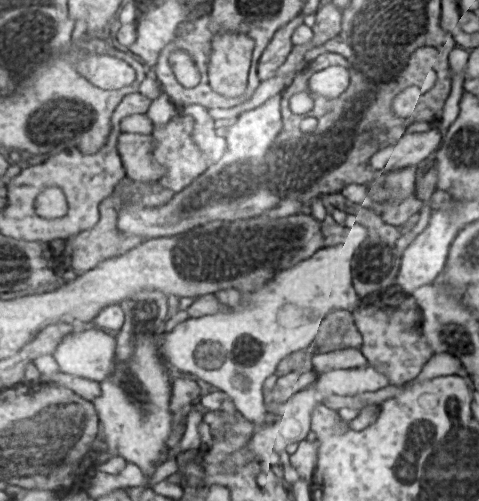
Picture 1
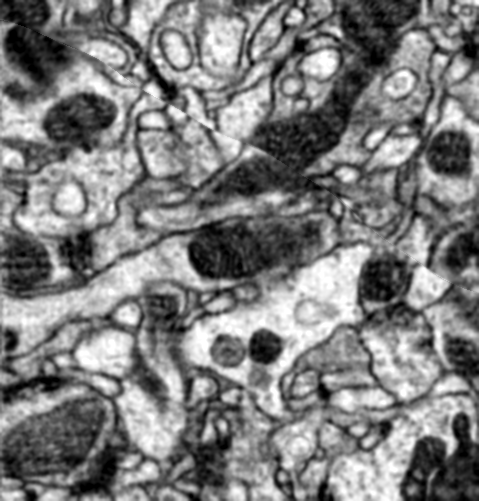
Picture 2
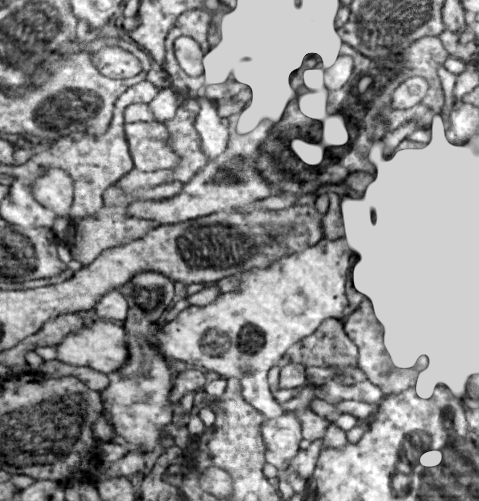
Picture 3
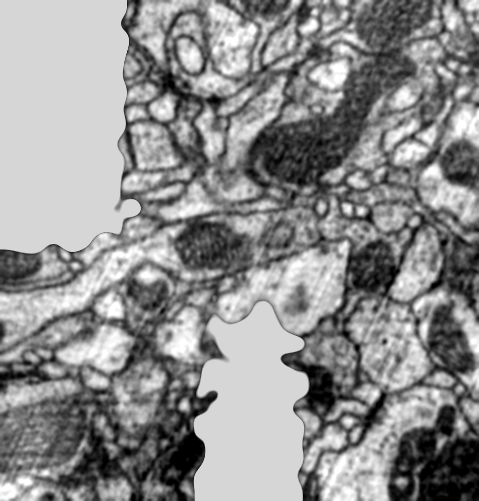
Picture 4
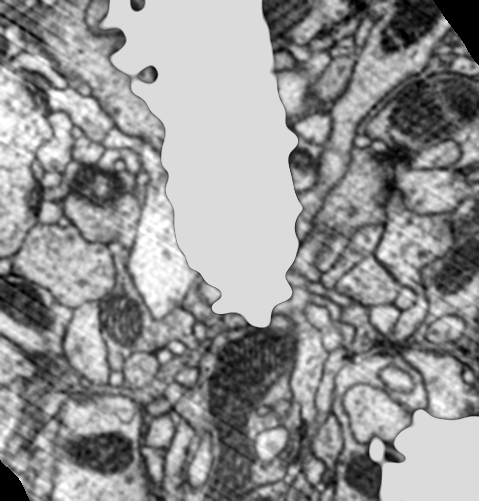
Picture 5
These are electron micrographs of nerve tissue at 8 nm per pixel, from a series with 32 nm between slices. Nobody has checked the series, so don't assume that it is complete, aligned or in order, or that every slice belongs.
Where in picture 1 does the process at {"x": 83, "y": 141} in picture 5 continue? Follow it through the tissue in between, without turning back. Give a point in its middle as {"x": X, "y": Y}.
{"x": 357, "y": 491}

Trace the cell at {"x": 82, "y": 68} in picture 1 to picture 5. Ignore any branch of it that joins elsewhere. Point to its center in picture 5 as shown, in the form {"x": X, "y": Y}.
{"x": 446, "y": 329}

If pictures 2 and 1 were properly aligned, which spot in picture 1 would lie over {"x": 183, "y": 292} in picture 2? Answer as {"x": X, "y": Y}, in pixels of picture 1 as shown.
{"x": 165, "y": 296}

